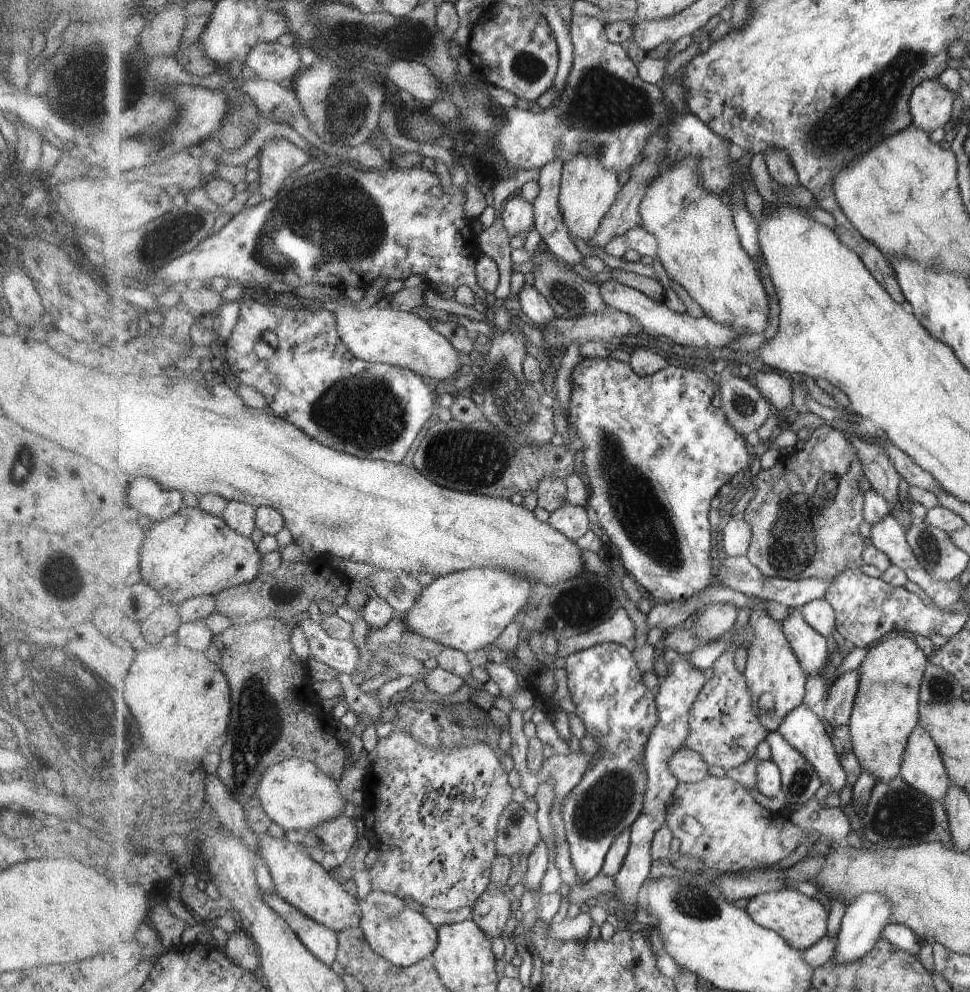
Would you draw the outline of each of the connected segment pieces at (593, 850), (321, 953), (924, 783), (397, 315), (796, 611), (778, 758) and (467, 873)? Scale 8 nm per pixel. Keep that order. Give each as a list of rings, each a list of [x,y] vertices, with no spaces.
[[[604,642],[581,652],[573,652],[571,656],[567,656],[562,666],[567,673],[568,695],[575,704],[574,714],[583,722],[586,733],[598,744],[593,760],[583,772],[583,778],[573,788],[571,798],[564,800],[562,808],[572,862],[579,882],[584,885],[602,873],[607,853],[617,837],[627,828],[632,828],[643,812],[649,776],[647,770],[641,768],[641,762],[645,762],[649,738],[659,722],[659,708],[653,689],[649,689],[643,682],[643,673],[637,668],[633,651],[624,644]]]
[[[277,893],[265,894],[265,902],[283,916],[289,926],[292,926],[301,938],[301,942],[311,949],[311,952],[320,958],[327,966],[337,960],[337,949],[339,948],[338,932],[315,922],[307,914],[299,912],[295,906],[285,902]]]
[[[917,725],[911,734],[900,777],[911,788],[942,803],[951,788],[952,780],[939,746],[923,726]]]
[[[334,306],[337,332],[347,348],[357,357],[367,362],[385,363],[403,370],[413,370],[426,380],[452,380],[467,370],[461,362],[461,352],[439,332],[431,328],[429,322],[413,312],[391,310],[391,307],[357,308],[357,306]]]
[[[789,608],[789,614],[779,621],[791,648],[809,676],[819,676],[827,668],[833,650],[832,640],[817,632],[799,608]]]
[[[779,731],[770,732],[766,742],[771,748],[772,761],[781,770],[783,792],[788,803],[801,806],[813,799],[823,786],[813,764]]]
[[[395,730],[387,738],[379,741],[377,754],[369,757],[366,770],[367,776],[363,779],[361,790],[364,797],[362,818],[365,824],[365,836],[371,844],[371,848],[373,847],[381,853],[381,858],[368,868],[368,874],[372,881],[371,890],[381,890],[381,892],[399,896],[406,901],[414,899],[422,906],[443,908],[451,910],[451,912],[465,908],[465,906],[474,906],[475,902],[479,900],[479,896],[482,896],[493,884],[491,872],[493,872],[493,860],[497,858],[498,852],[499,820],[501,820],[501,814],[505,812],[505,808],[513,803],[513,792],[515,792],[515,788],[509,782],[509,772],[505,770],[497,750],[491,744],[475,742],[471,746],[461,746],[461,748],[455,748],[451,752],[438,751],[435,748],[425,746],[423,742],[419,742],[417,738],[413,738],[411,734],[407,734],[403,730]]]

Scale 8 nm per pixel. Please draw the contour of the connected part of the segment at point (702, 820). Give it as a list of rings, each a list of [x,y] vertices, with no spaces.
[[[706,776],[698,783],[681,783],[675,792],[675,802],[669,810],[669,823],[674,838],[680,841],[679,851],[703,862],[703,866],[727,874],[746,873],[751,870],[763,870],[777,864],[803,843],[806,830],[797,826],[789,816],[761,806],[751,792],[739,782],[728,777]]]

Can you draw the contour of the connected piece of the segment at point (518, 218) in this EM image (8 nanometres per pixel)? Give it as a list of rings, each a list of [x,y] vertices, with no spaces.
[[[518,191],[504,201],[501,211],[503,223],[505,228],[509,230],[511,238],[534,229],[535,211],[533,205]]]

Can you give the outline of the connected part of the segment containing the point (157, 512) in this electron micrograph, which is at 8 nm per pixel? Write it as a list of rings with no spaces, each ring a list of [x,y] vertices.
[[[136,477],[131,479],[127,498],[129,508],[140,512],[145,523],[159,522],[181,510],[183,495],[179,490],[166,489],[153,478]]]

